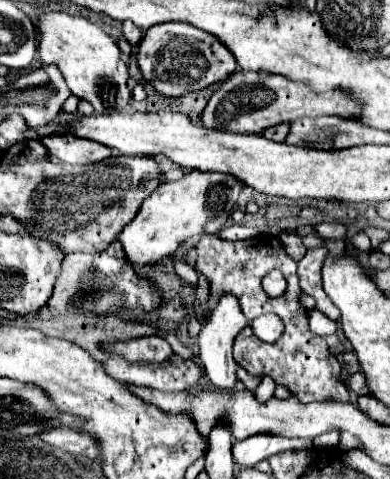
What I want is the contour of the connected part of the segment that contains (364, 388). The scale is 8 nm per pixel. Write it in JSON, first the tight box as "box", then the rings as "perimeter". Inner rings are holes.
{"box":[348,371,370,395],"perimeter":[[[362,371],[350,375],[350,379],[348,379],[348,387],[350,387],[350,391],[354,391],[356,395],[366,395],[366,393],[370,393],[368,379],[366,379],[366,375],[362,375]]]}

